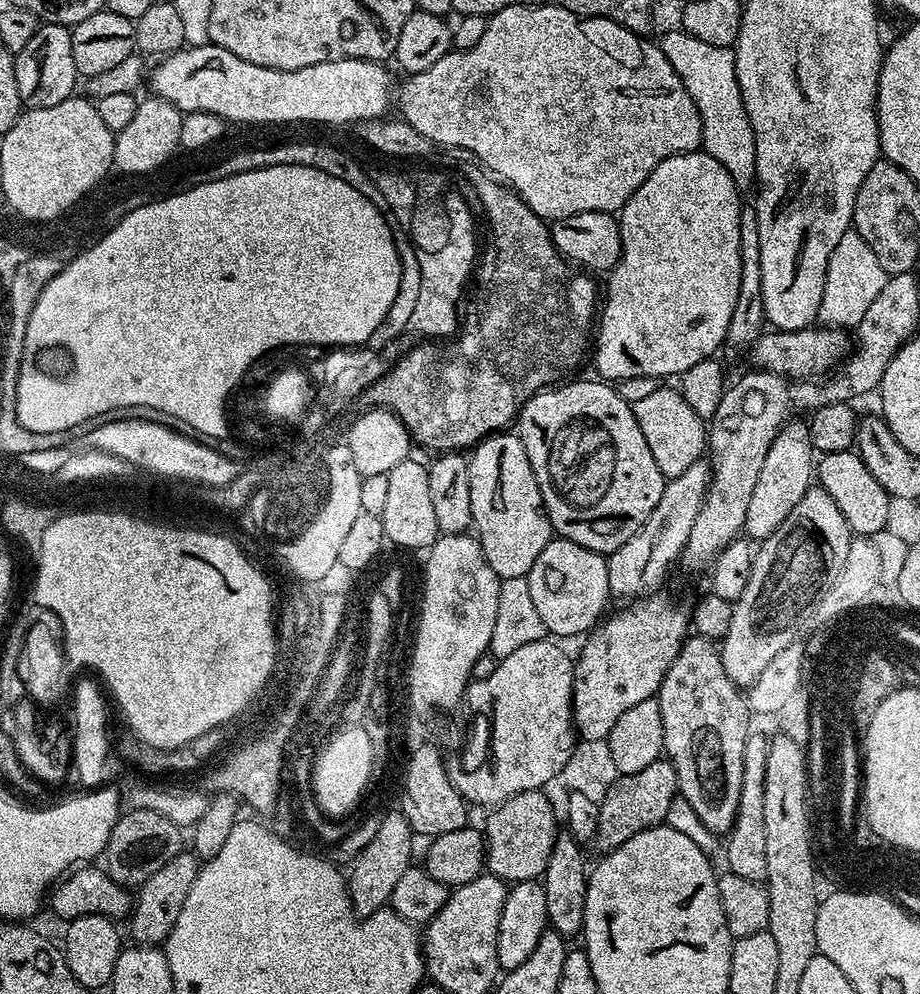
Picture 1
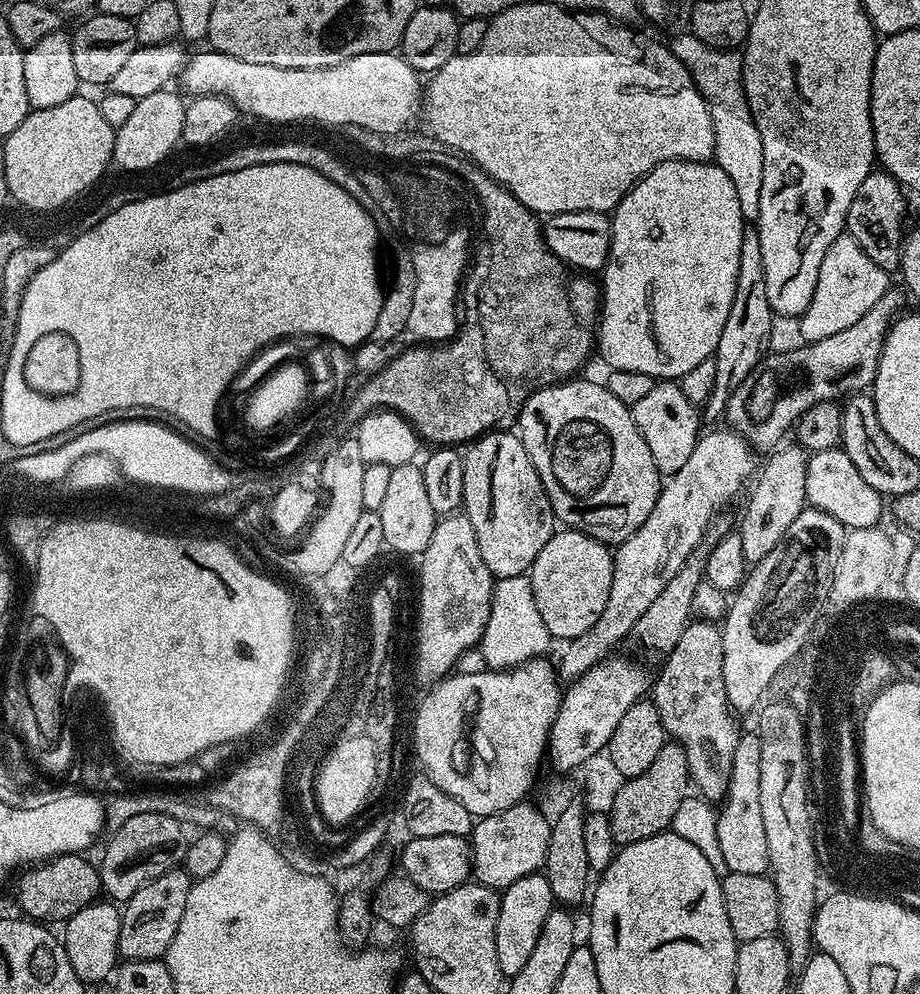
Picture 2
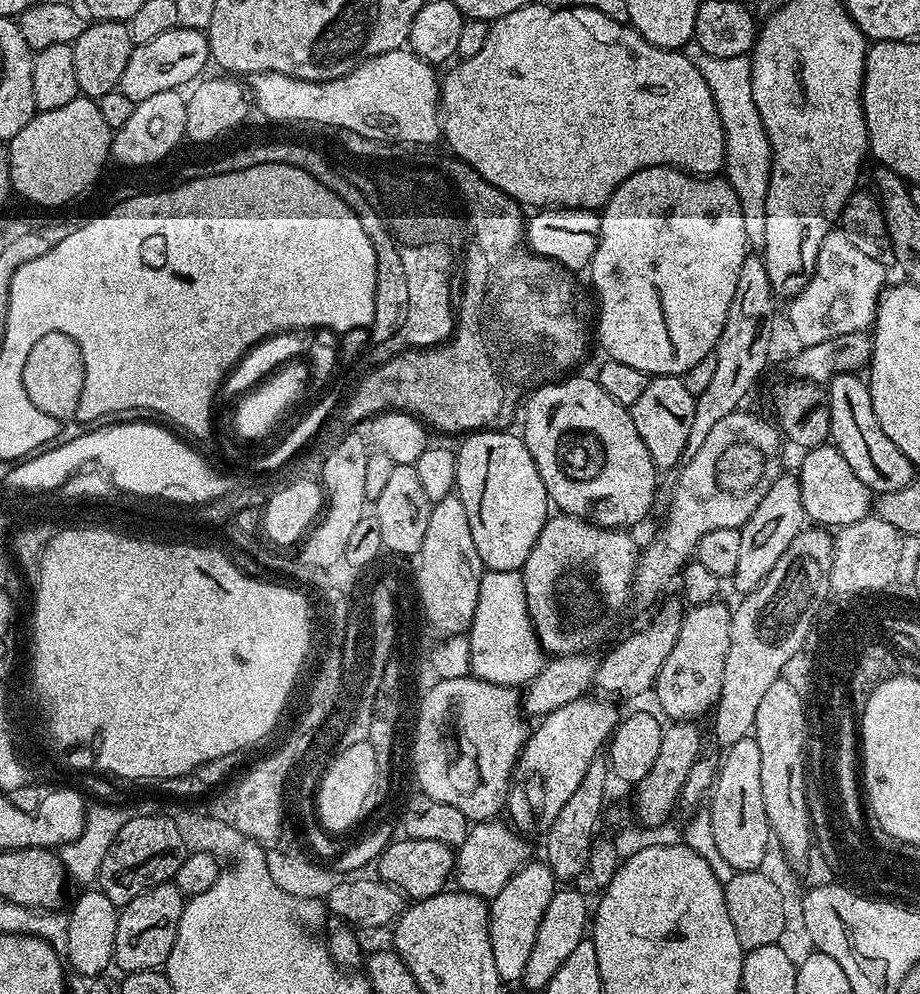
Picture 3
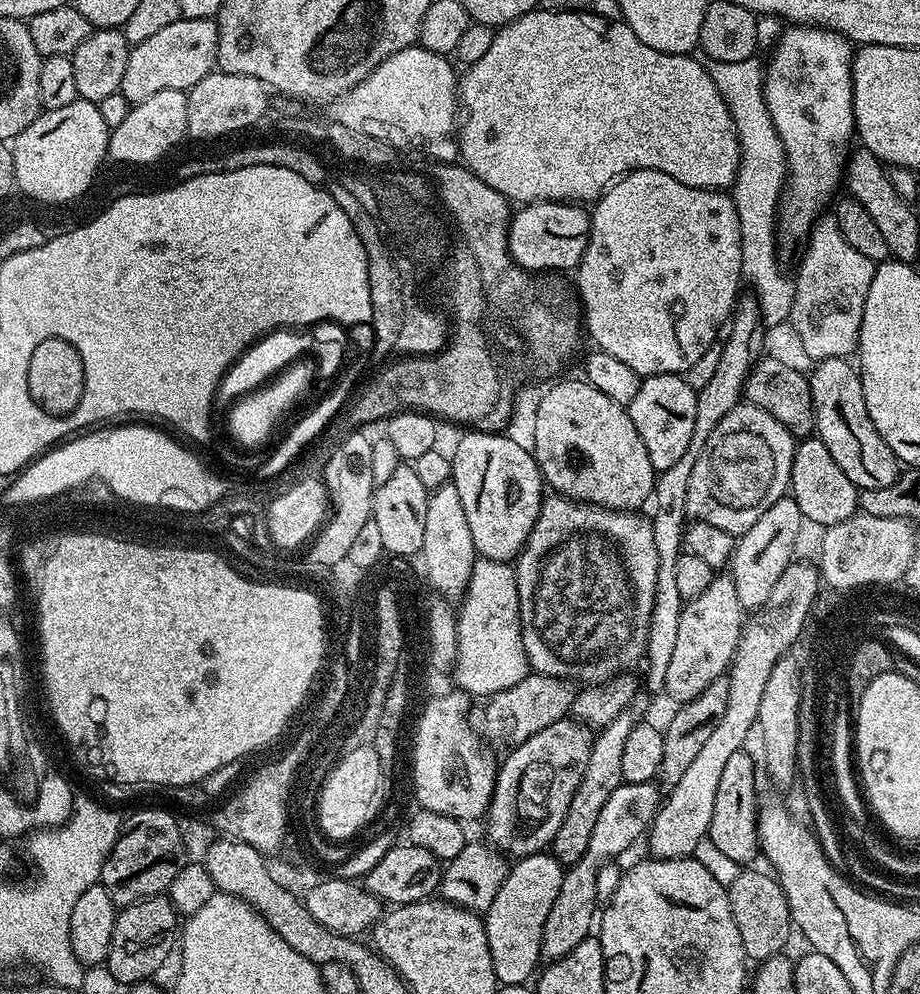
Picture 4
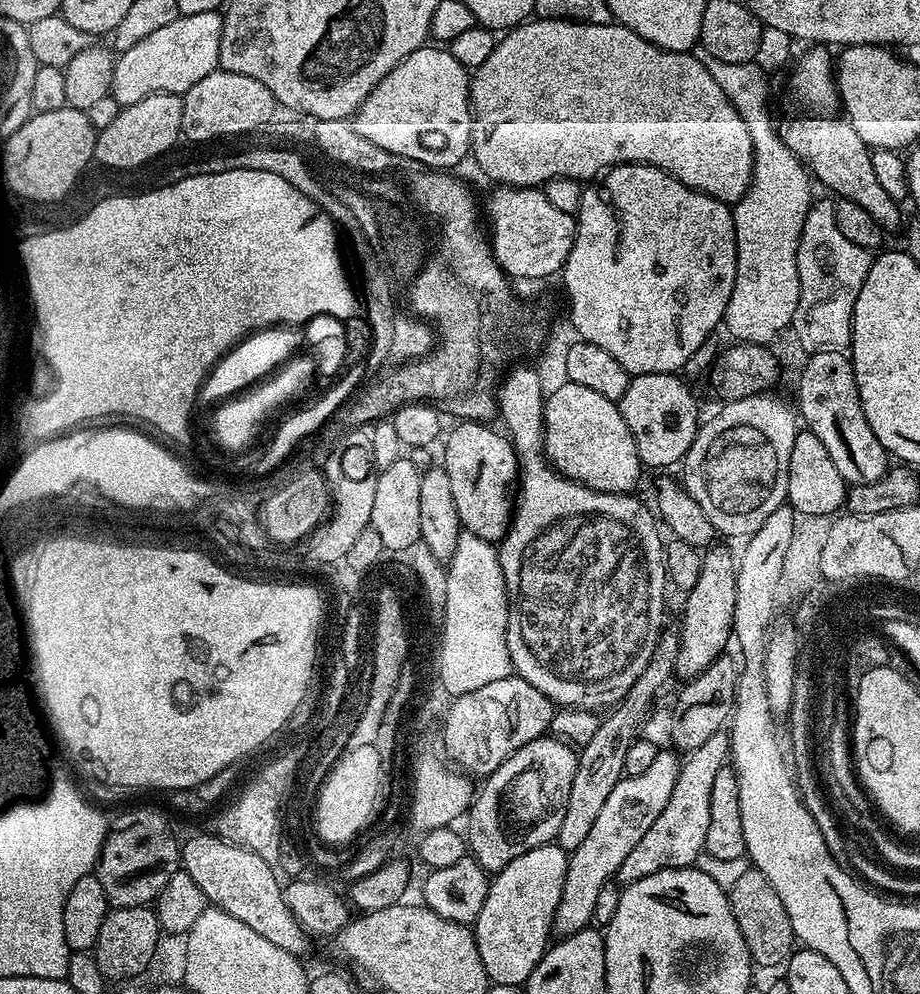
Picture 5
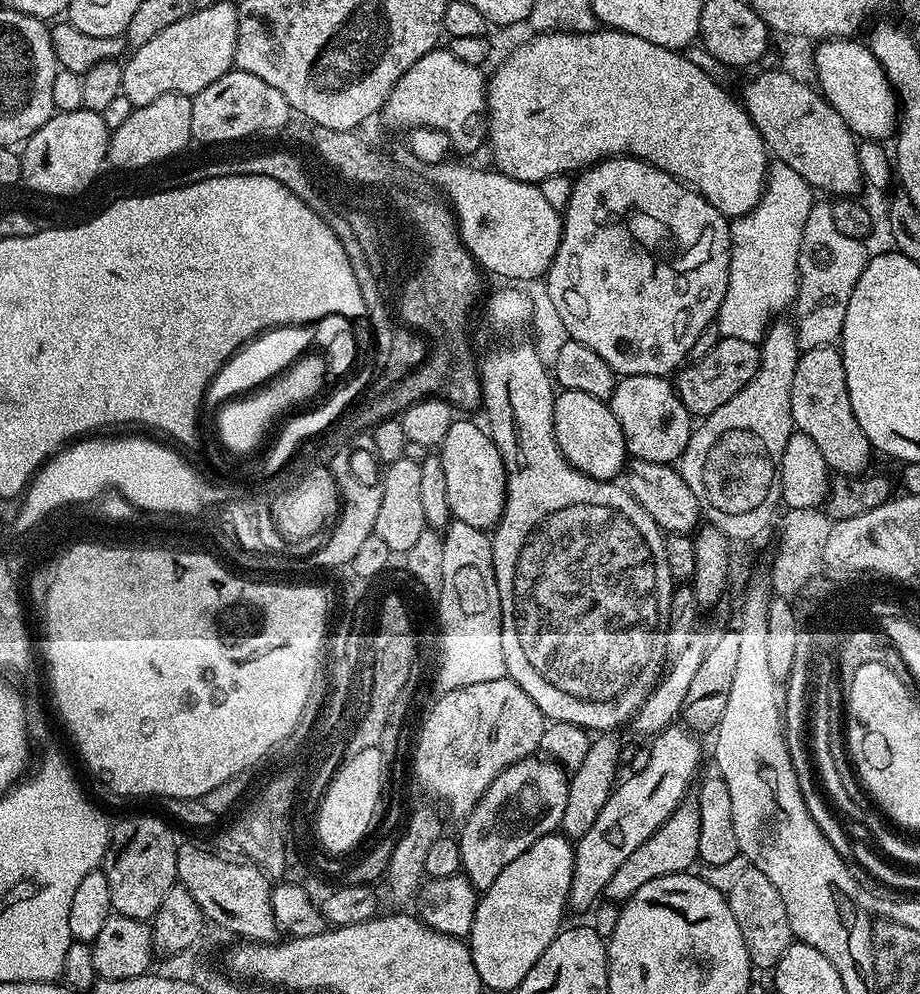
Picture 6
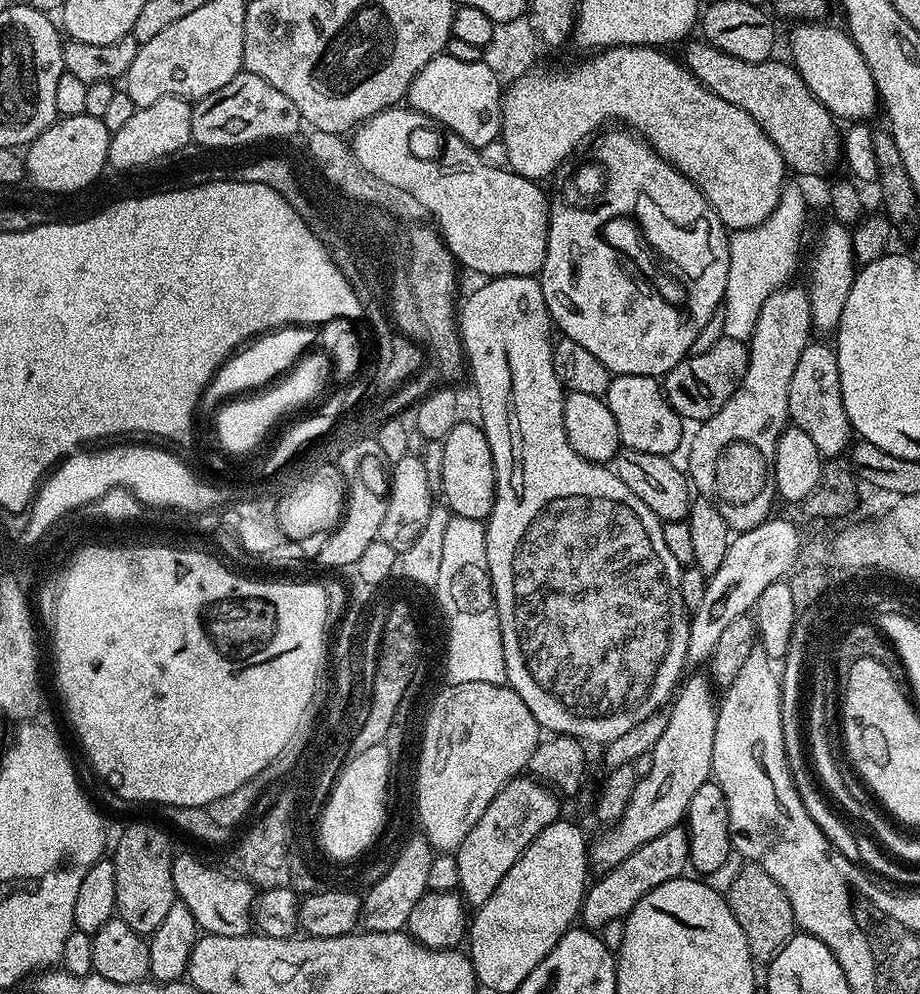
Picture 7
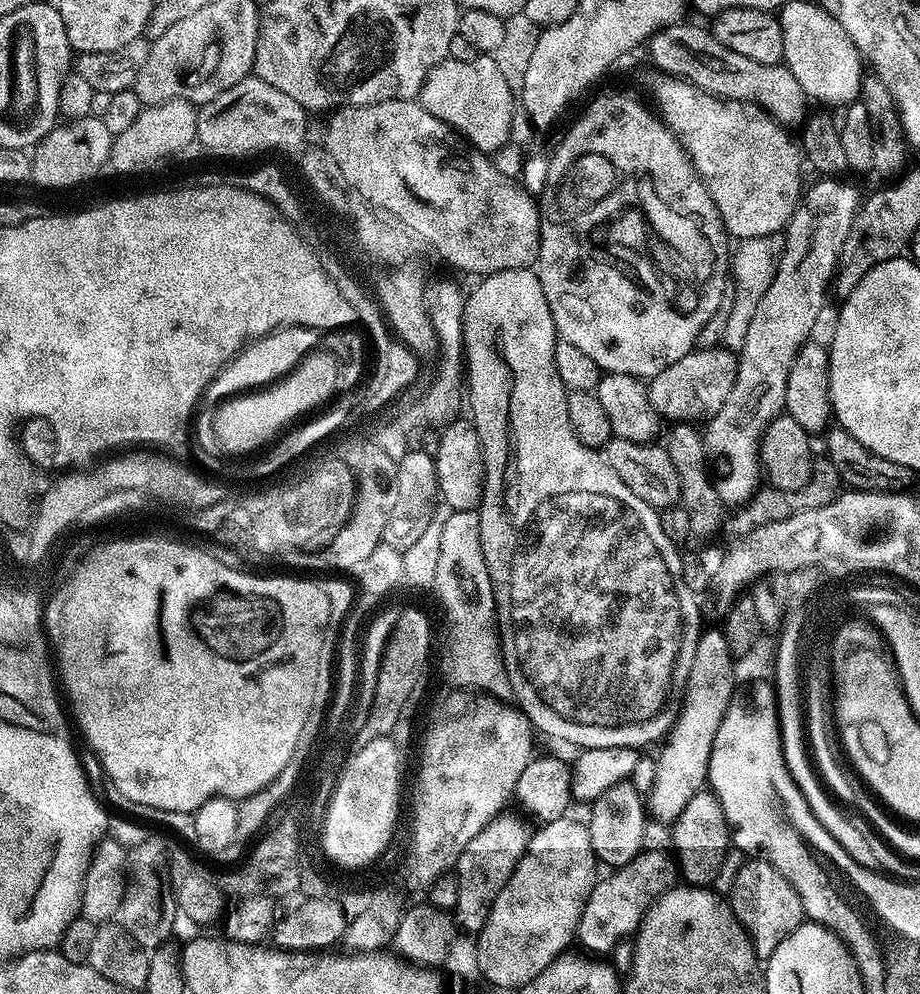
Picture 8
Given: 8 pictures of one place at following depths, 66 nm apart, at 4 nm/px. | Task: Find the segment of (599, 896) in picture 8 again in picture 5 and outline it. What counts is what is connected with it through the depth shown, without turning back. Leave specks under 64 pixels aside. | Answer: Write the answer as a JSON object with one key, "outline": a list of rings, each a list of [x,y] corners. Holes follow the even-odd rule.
{"outline":[[[727,731],[716,732],[700,748],[695,748],[683,757],[678,782],[674,782],[674,790],[670,790],[670,802],[666,802],[666,810],[654,818],[650,830],[642,834],[642,842],[626,854],[622,866],[618,866],[614,880],[617,885],[627,886],[638,882],[638,878],[646,878],[650,874],[658,874],[658,870],[671,868],[691,868],[699,861],[704,852],[706,829],[710,826],[710,790],[714,788],[714,777],[730,760],[730,736]]]}

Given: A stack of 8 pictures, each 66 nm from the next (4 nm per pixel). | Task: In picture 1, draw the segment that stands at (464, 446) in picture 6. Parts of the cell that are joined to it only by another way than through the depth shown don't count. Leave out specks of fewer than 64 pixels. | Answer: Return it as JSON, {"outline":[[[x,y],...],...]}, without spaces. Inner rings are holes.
{"outline":[[[493,434],[481,440],[467,457],[470,478],[470,510],[474,536],[490,569],[501,580],[527,576],[538,554],[554,539],[542,490],[519,435]],[[472,455],[472,456],[471,456]]]}

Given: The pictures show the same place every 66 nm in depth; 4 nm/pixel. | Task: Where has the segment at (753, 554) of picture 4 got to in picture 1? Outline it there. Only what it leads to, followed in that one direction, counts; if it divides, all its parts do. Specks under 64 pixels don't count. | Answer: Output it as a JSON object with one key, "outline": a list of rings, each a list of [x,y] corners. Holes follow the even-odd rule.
{"outline":[[[792,418],[784,425],[784,429],[774,438],[770,446],[770,454],[766,454],[766,462],[762,462],[762,474],[758,474],[758,483],[754,485],[754,494],[750,497],[750,510],[746,510],[744,532],[753,541],[763,542],[782,522],[786,522],[786,514],[802,502],[808,489],[814,484],[814,449],[805,421]]]}

